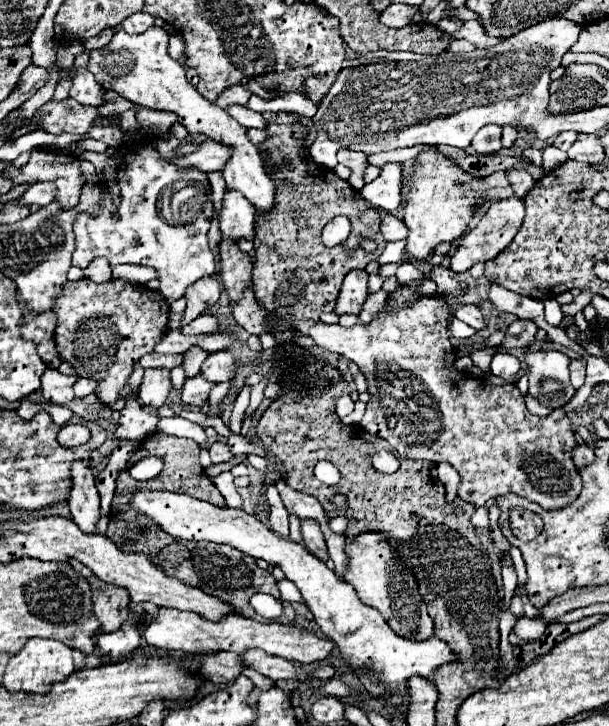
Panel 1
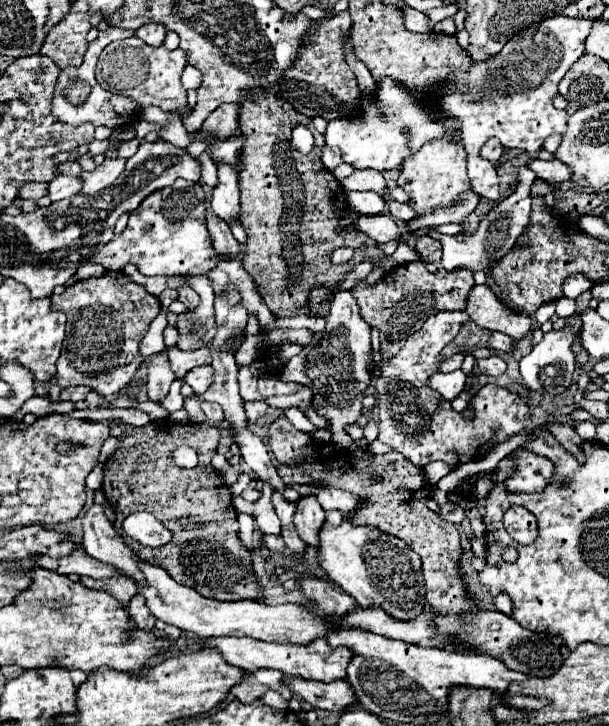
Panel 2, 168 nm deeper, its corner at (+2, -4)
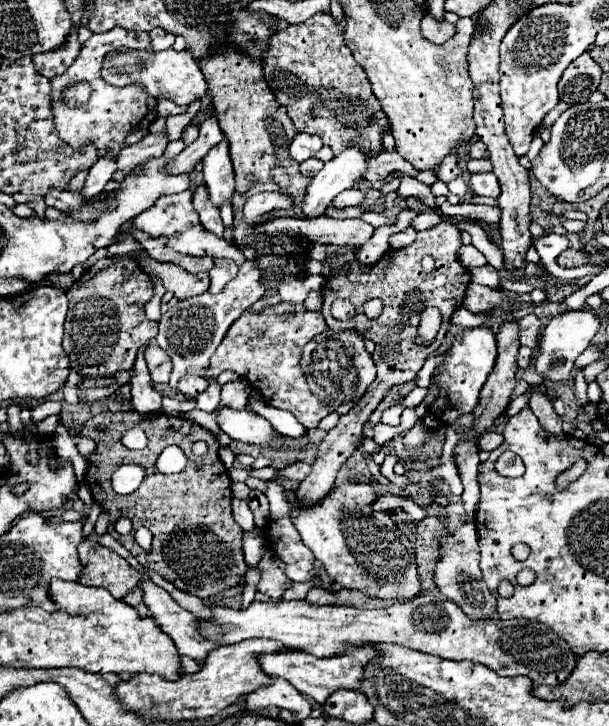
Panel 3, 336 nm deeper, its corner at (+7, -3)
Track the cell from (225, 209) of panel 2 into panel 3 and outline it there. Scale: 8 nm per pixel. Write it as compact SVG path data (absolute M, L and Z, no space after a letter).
M222 138L206 156L204 156L204 184L210 190L210 200L220 206L234 194L234 170L230 162L228 140Z

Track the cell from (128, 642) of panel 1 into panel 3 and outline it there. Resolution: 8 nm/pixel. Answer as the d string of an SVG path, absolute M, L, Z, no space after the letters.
M136 586L136 588L132 588L126 596L124 596L124 602L126 604L130 604L130 606L134 606L138 612L142 612L142 616L146 618L148 616L148 608L144 606L144 600L142 600L142 590L140 590L140 586Z

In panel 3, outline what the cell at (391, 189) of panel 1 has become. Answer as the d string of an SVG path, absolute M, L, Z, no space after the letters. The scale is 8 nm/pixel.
M350 188L350 190L344 190L340 192L332 202L330 206L334 208L348 208L348 206L362 206L364 204L364 194L356 188Z

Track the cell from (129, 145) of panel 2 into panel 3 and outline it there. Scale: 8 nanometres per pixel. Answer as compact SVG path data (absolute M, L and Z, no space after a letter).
M192 102L188 106L186 112L178 114L178 116L170 116L168 118L168 124L166 124L166 134L170 136L170 140L178 140L184 132L184 128L188 126L188 122L192 122L200 112L202 112L202 106L197 106L196 102Z

